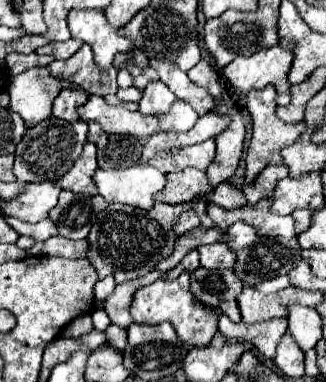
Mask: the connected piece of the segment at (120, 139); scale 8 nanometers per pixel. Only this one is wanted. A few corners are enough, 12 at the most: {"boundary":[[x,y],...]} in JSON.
{"boundary":[[89,122],[87,142],[97,146],[103,170],[135,166],[137,138],[107,134]]}

